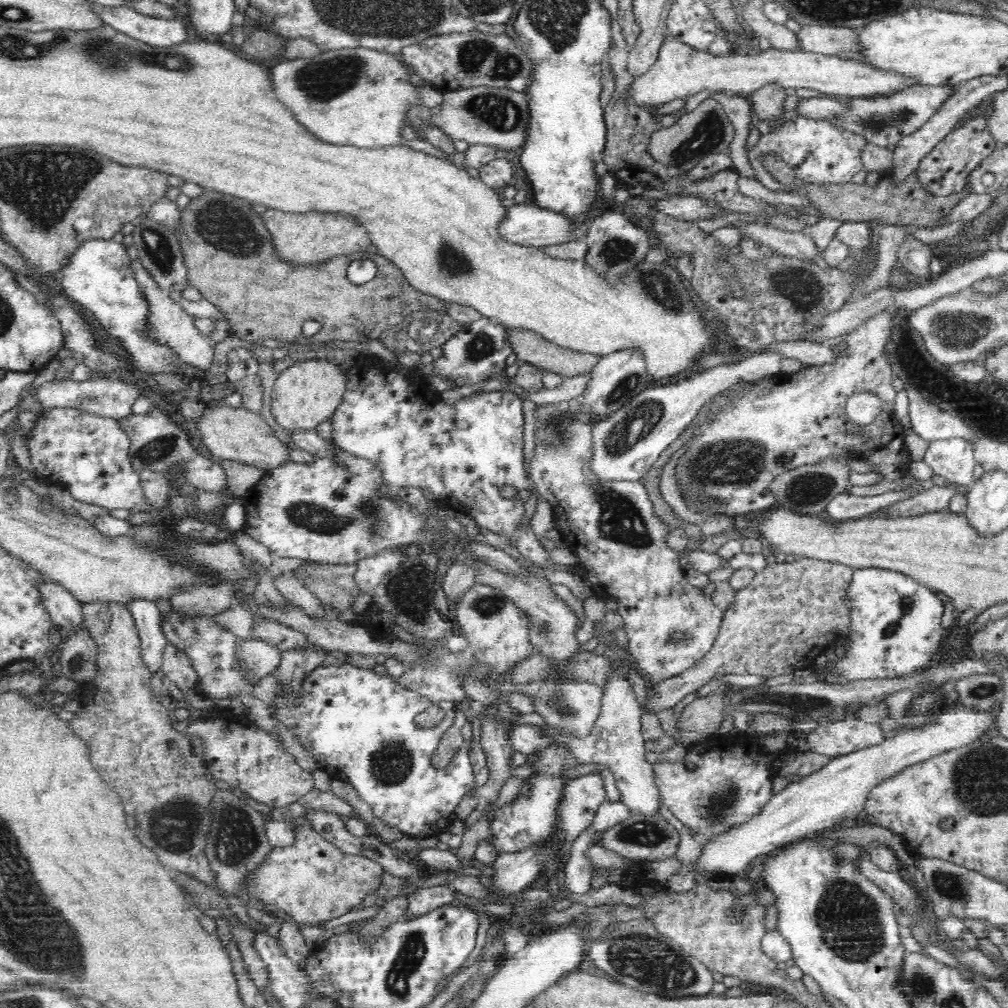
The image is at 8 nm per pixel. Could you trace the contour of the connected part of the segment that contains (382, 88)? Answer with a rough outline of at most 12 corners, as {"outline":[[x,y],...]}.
{"outline":[[400,55],[278,63],[276,96],[330,145],[400,144],[422,103]]}

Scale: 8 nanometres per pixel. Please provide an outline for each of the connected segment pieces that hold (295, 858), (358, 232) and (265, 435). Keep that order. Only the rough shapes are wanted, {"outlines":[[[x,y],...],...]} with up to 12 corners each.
{"outlines":[[[313,830],[274,847],[248,891],[321,926],[377,892],[380,863]],[[260,215],[277,258],[294,266],[371,244],[347,216]],[[202,412],[214,458],[268,472],[293,461],[261,414]]]}

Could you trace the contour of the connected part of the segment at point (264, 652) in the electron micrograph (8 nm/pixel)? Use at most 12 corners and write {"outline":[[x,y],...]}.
{"outline":[[238,640],[235,664],[251,684],[278,668],[281,654],[261,640]]}

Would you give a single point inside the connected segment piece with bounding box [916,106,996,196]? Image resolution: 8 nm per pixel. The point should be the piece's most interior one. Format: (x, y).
(944, 171)

